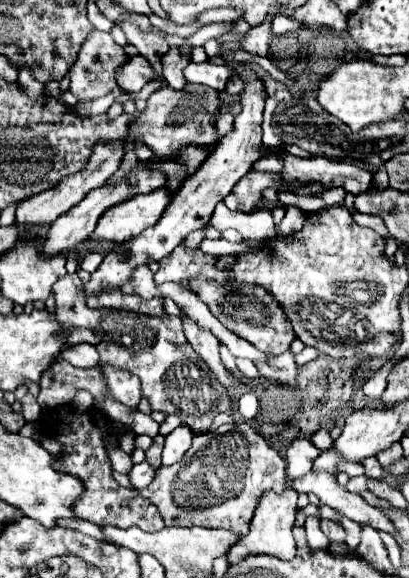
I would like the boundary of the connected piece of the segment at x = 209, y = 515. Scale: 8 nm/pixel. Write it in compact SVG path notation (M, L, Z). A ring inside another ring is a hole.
M235 424L195 436L183 460L171 466L161 466L155 480L141 490L141 496L159 508L165 526L227 528L245 534L255 506L269 490L285 490L283 458L265 442L257 430ZM237 460L237 466L229 466Z

